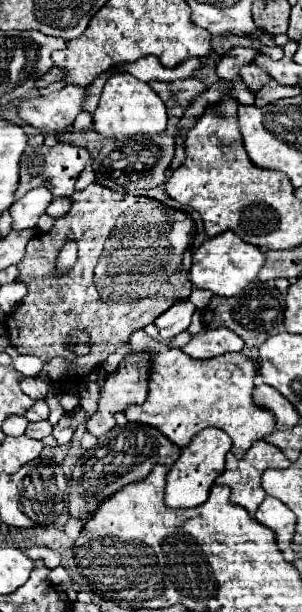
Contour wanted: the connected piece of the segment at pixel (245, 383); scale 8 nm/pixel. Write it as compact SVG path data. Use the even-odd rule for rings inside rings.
M143 330L131 336L129 346L133 352L151 350L149 396L141 406L129 406L125 410L125 418L129 422L157 428L179 448L185 448L203 428L215 426L229 434L231 452L237 458L243 458L255 440L263 440L275 430L275 418L271 418L273 414L255 406L251 400L257 368L241 352L195 360L177 348L169 350L167 344L149 338Z

